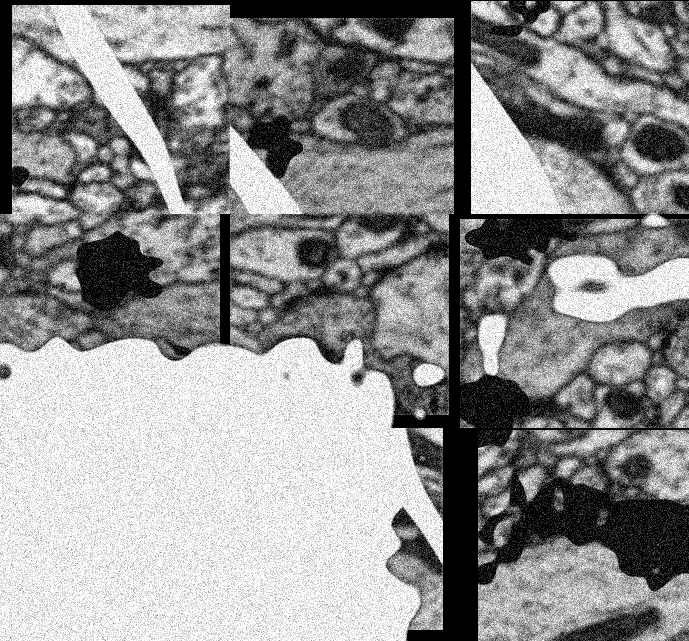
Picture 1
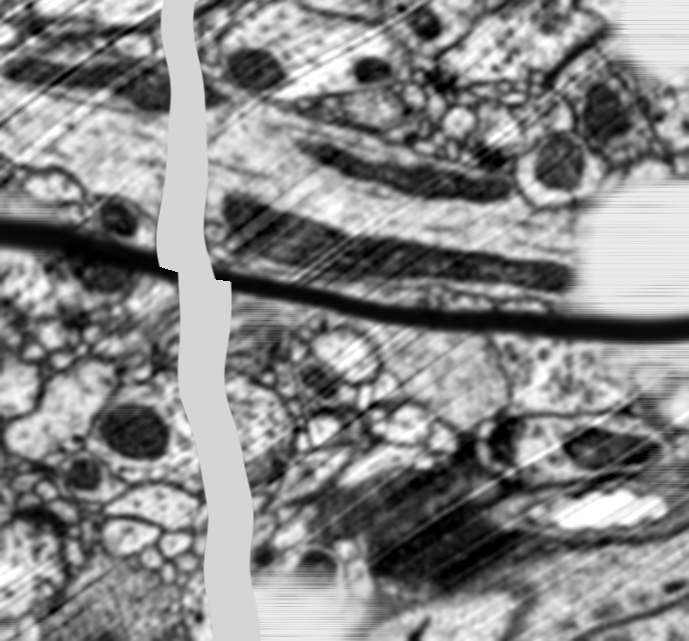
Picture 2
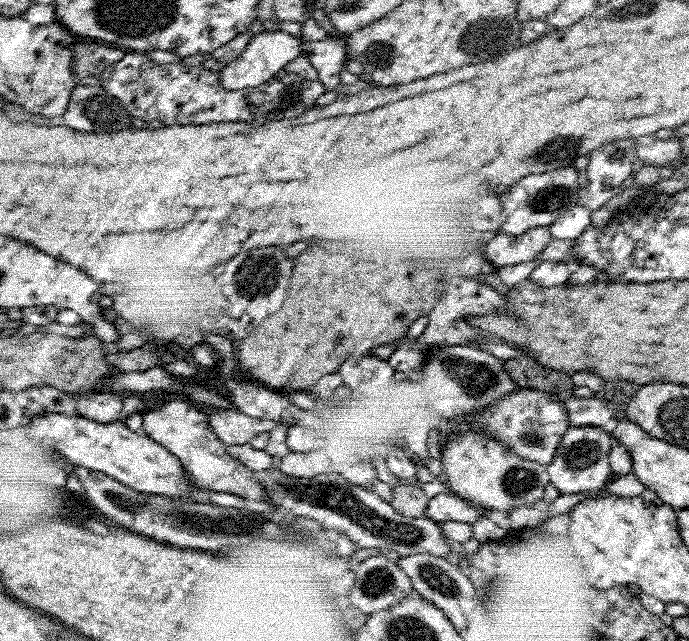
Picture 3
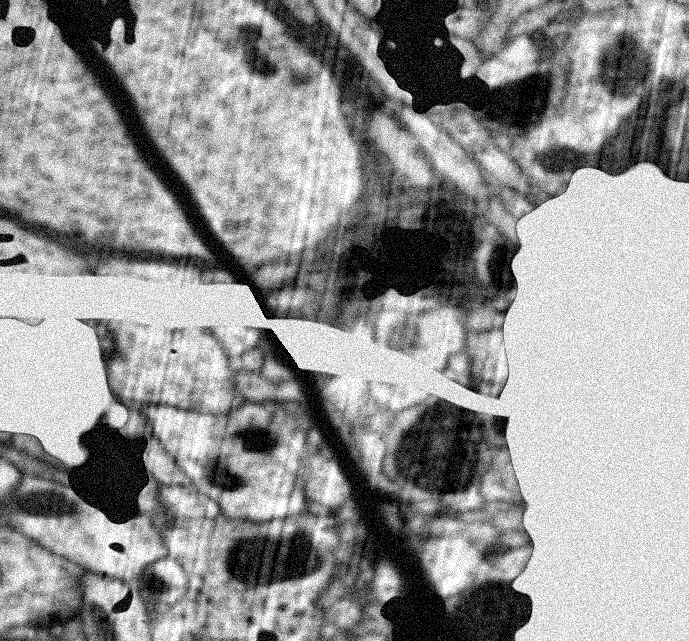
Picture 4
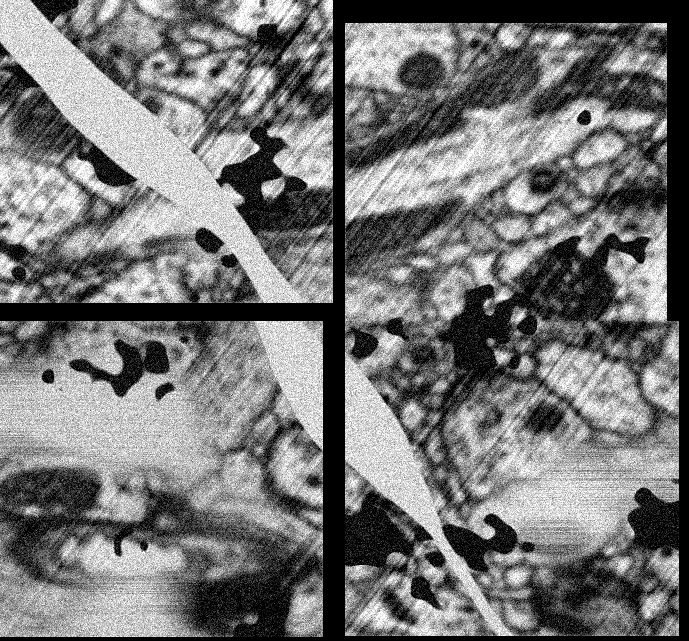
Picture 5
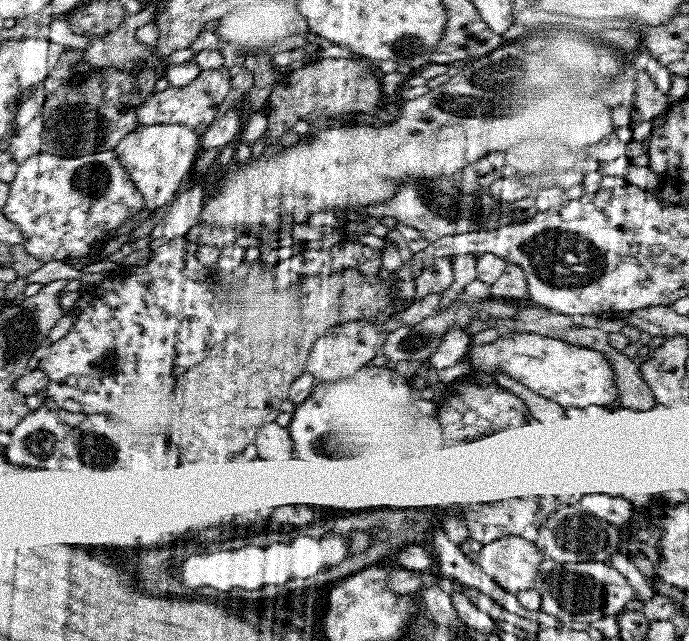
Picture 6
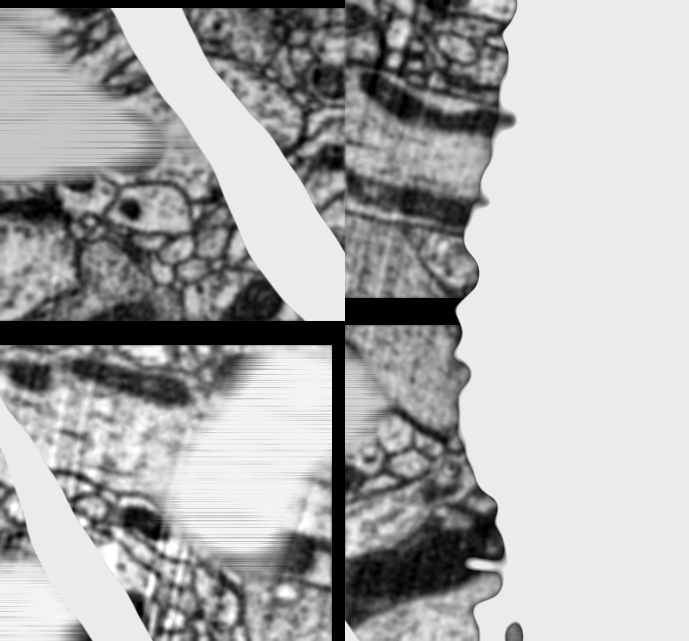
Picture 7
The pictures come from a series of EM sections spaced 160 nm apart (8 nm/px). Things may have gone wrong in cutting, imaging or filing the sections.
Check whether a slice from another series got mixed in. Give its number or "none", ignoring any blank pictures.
4

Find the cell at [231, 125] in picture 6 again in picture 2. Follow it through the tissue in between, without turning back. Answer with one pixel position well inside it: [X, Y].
[459, 122]

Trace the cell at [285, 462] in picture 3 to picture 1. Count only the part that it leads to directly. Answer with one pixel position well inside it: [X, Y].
[586, 23]

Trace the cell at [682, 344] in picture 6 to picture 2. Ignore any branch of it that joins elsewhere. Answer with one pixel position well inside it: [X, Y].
[14, 391]

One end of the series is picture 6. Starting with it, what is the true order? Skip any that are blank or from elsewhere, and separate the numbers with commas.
6, 5, 2, 7, 1, 3

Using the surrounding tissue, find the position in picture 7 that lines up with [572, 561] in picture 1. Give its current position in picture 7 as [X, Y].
[399, 105]

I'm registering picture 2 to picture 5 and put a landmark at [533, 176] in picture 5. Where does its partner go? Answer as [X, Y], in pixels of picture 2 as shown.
[130, 206]

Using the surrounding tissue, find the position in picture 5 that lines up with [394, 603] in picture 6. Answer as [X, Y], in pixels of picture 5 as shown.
[376, 585]

